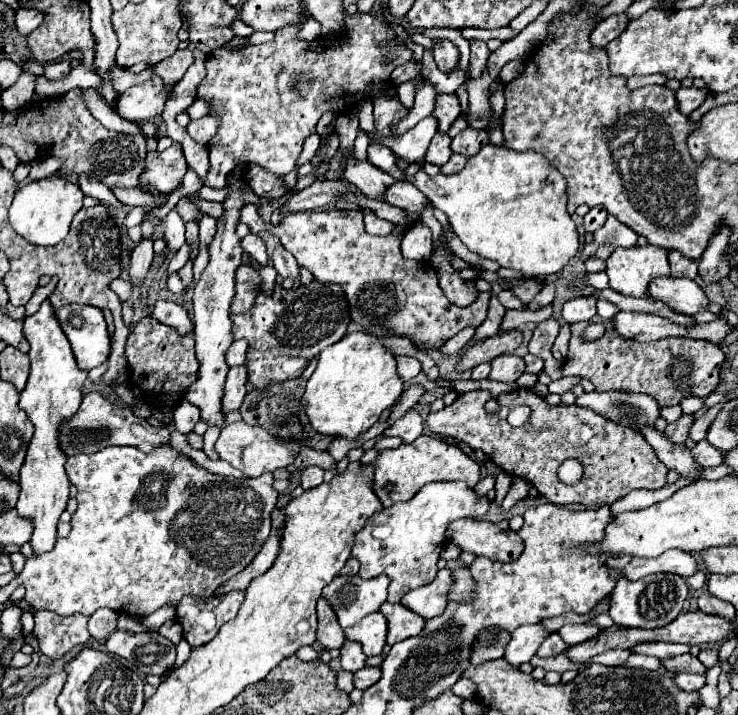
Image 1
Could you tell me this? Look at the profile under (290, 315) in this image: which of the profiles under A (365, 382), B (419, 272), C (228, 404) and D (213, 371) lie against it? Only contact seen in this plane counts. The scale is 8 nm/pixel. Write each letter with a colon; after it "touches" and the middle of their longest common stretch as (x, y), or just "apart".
A: touches (330, 345)
B: touches (342, 291)
C: touches (247, 377)
D: touches (231, 327)

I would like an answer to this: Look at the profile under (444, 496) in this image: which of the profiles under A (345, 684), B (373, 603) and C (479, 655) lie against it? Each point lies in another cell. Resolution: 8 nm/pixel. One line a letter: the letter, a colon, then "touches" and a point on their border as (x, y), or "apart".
A: apart
B: touches (378, 576)
C: apart

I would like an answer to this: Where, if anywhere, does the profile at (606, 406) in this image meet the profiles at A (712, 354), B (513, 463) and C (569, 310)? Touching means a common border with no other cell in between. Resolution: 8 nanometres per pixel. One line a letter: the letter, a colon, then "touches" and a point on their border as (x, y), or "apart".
A: touches (632, 391)
B: touches (606, 417)
C: apart

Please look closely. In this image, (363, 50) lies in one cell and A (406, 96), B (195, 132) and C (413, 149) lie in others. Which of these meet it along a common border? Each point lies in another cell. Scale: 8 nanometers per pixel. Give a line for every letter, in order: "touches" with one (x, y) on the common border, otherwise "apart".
A: touches (400, 99)
B: touches (217, 127)
C: touches (384, 137)

